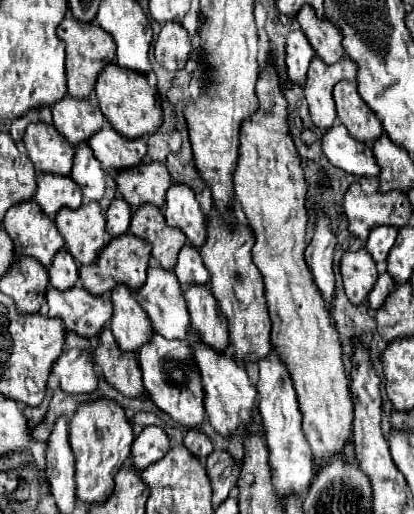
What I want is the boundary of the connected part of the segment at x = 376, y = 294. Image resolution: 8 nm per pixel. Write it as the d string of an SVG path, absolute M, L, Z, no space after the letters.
M383 271L383 273L379 275L379 279L377 279L377 283L375 283L375 287L373 287L369 299L367 299L367 301L369 301L369 307L371 307L371 309L379 309L379 307L385 303L387 295L389 295L393 289L395 289L393 277L391 277L387 271Z

